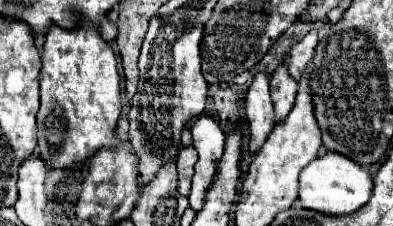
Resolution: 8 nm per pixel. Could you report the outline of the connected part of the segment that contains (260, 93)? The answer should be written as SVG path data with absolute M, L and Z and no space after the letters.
M260 71L246 93L246 119L250 123L250 151L258 151L274 127L274 103L270 97L270 77Z

